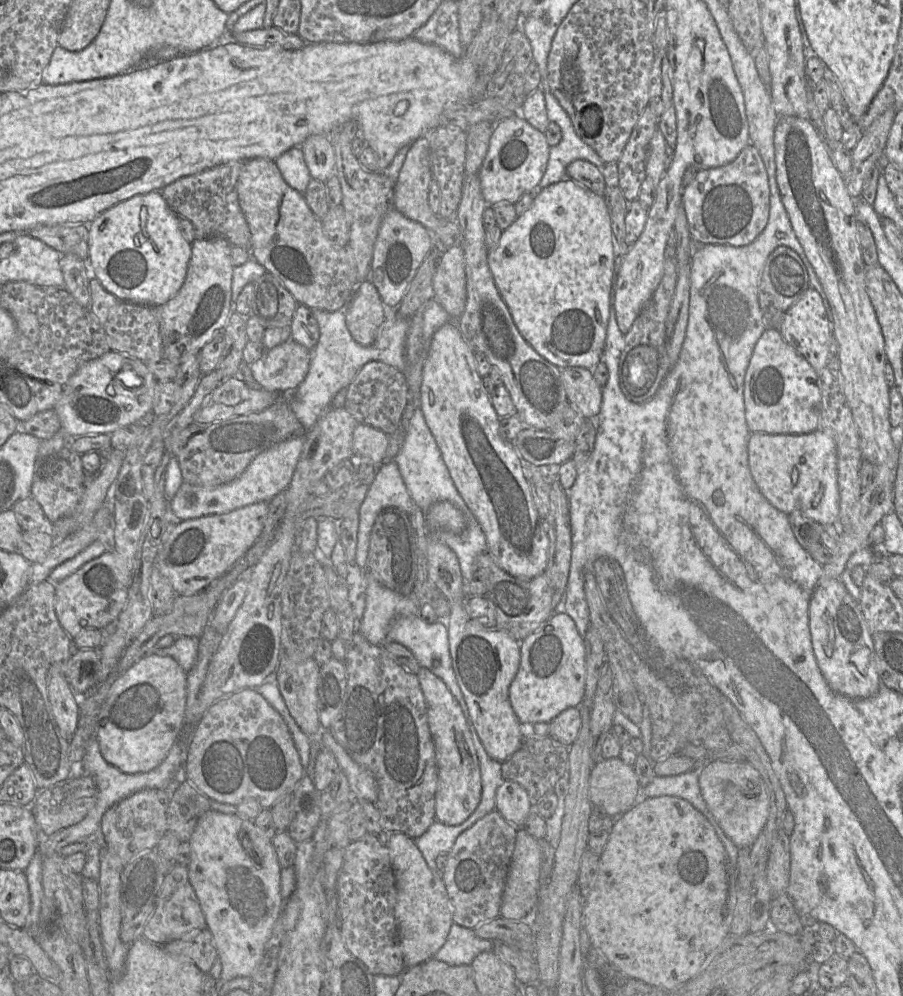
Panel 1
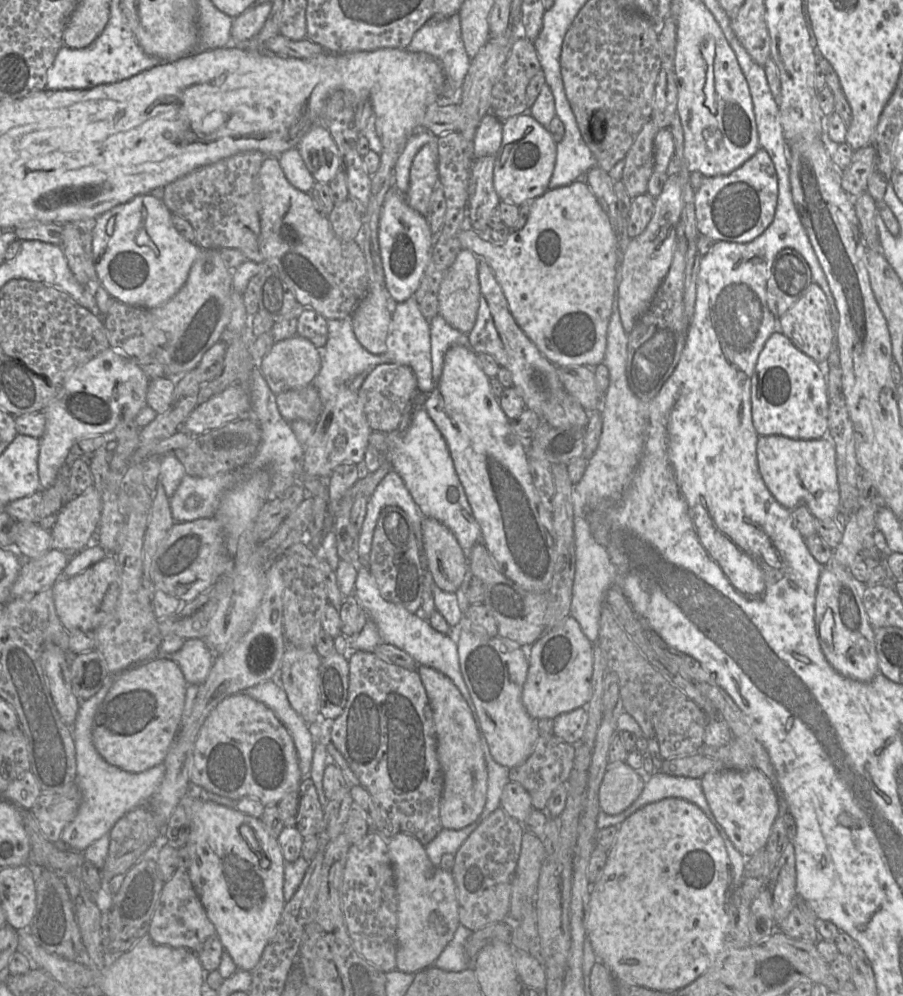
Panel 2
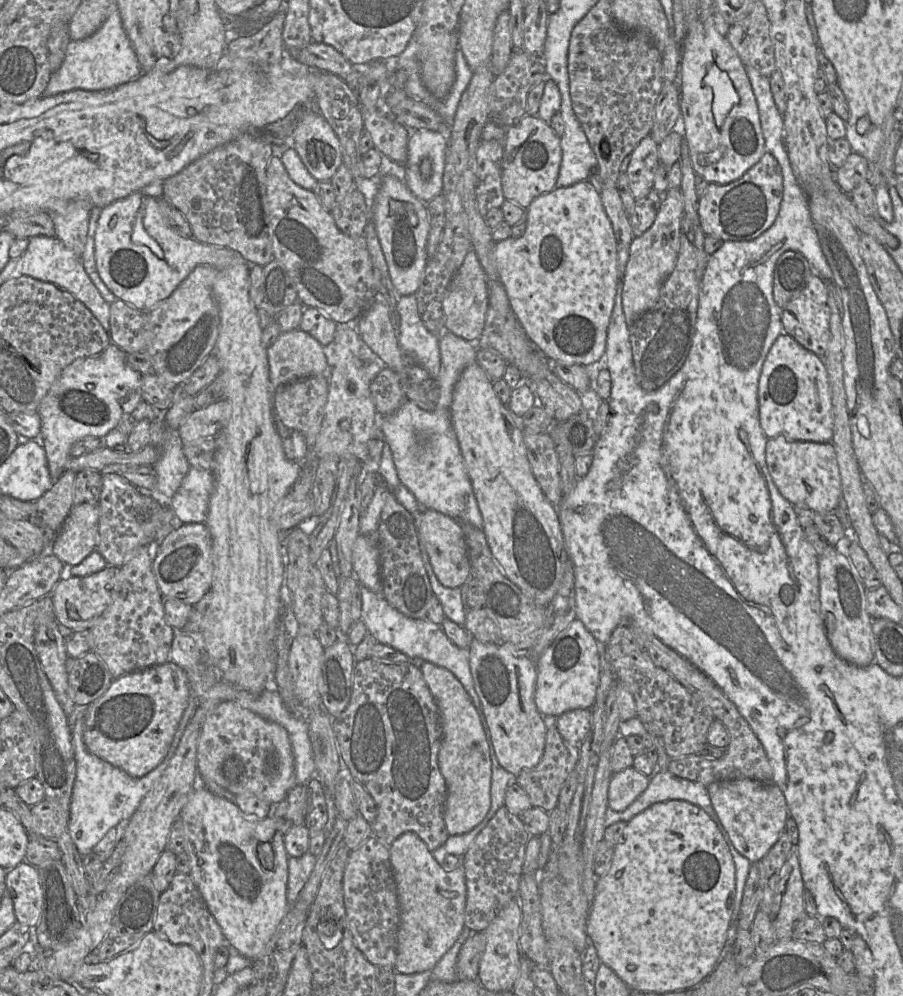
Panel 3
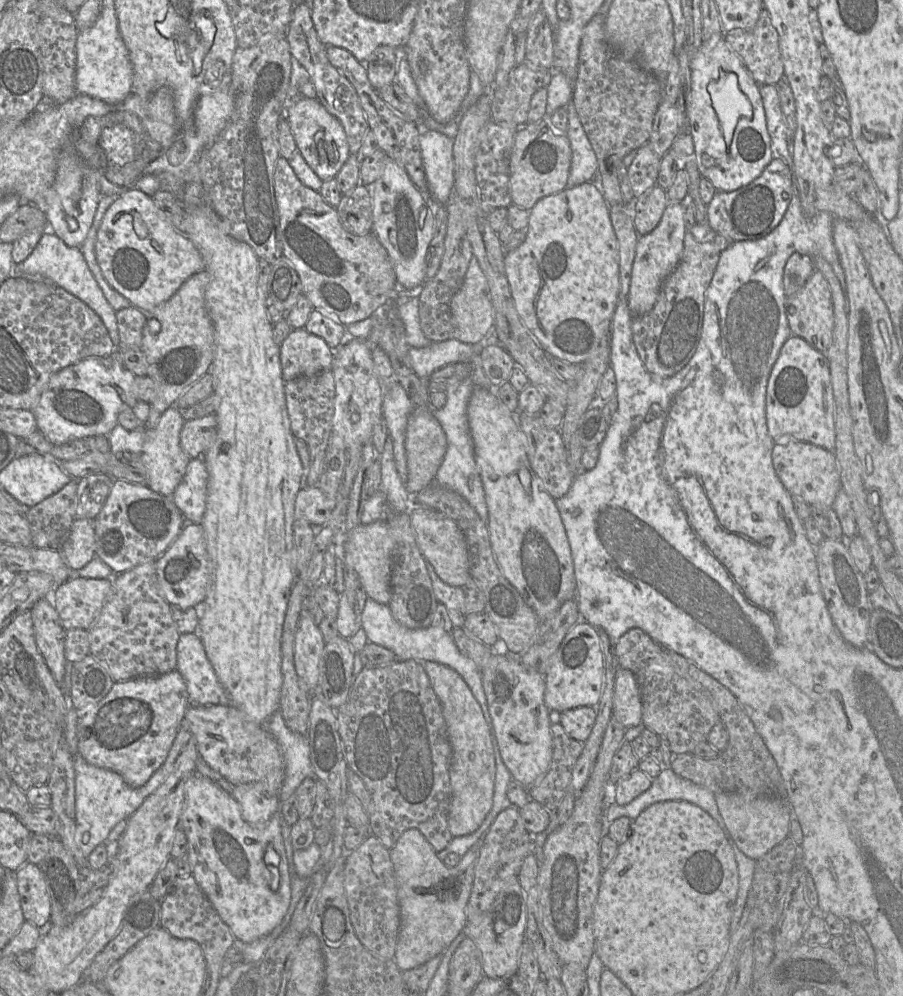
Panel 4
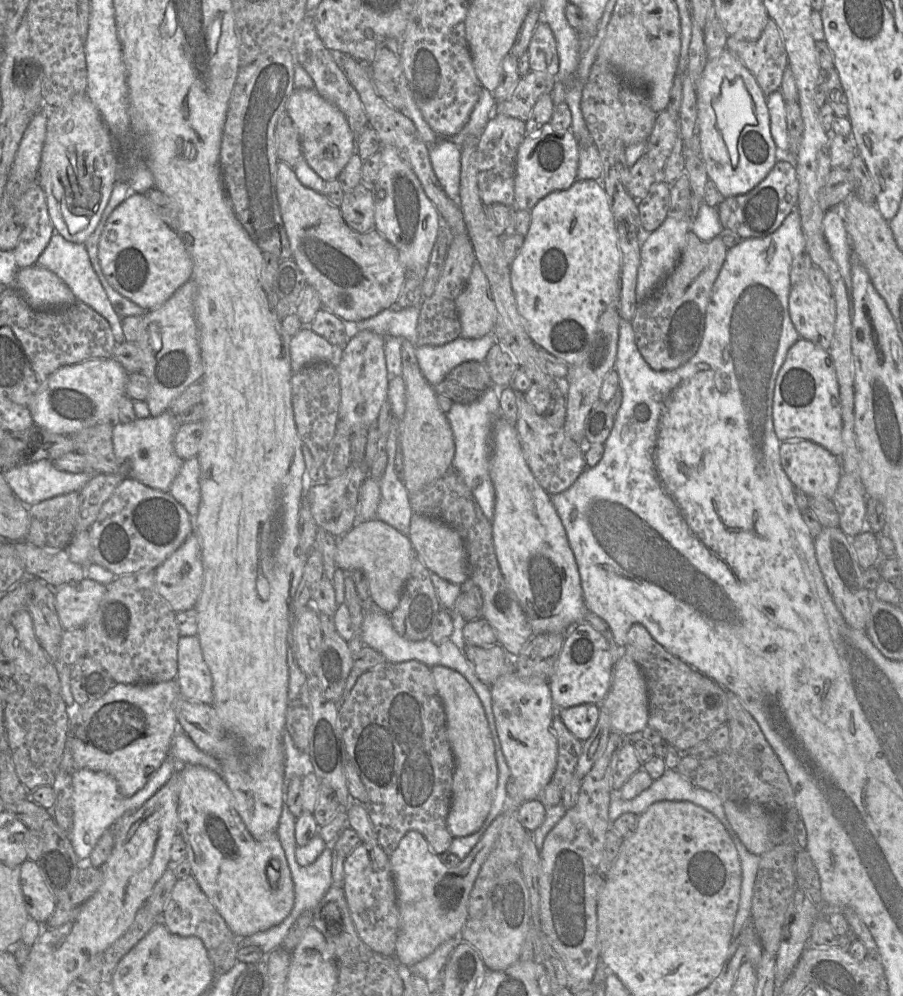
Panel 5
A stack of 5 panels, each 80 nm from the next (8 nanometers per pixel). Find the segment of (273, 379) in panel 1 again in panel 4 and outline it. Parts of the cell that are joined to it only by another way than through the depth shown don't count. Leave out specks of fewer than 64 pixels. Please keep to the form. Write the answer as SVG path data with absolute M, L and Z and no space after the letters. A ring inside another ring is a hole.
M305 328L293 329L280 345L280 364L284 382L300 376L313 376L325 370L332 369L333 352L337 350L331 349L323 338L308 332Z

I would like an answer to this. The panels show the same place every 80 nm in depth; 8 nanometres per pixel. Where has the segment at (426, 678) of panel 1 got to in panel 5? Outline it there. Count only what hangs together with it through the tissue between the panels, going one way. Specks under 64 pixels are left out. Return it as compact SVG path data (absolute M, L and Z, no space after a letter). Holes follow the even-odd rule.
M434 666L431 672L445 708L447 736L455 757L447 828L454 838L465 837L480 830L496 794L498 767L494 742L484 707L467 679L458 671L445 666Z

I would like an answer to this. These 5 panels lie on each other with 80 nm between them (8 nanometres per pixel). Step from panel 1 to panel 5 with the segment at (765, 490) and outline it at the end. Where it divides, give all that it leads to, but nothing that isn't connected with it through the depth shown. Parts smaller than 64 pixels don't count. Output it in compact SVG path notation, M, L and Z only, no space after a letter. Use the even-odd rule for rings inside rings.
M810 440L784 441L779 446L779 460L794 488L808 496L833 497L841 478L842 466L840 459L824 447Z

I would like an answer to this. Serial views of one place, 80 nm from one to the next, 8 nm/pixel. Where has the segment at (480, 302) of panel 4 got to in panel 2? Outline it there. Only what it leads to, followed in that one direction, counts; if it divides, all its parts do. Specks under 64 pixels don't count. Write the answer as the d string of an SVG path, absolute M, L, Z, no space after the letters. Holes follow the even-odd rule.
M462 249L447 269L439 288L439 313L455 329L468 334L480 304L478 258Z

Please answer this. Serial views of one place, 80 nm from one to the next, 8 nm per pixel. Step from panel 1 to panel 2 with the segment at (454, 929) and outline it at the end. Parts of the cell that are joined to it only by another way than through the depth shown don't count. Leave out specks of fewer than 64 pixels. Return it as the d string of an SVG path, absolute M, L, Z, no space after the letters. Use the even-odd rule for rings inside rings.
M460 924L433 966L449 972L460 972L472 967L473 959L470 959L465 952L465 942L471 933L470 929Z

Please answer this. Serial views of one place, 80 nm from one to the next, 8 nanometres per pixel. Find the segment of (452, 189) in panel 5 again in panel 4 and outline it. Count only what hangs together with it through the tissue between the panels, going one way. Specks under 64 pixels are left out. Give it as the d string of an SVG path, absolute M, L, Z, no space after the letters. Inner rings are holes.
M421 130L420 146L428 192L433 202L446 204L454 184L454 140L436 130Z

